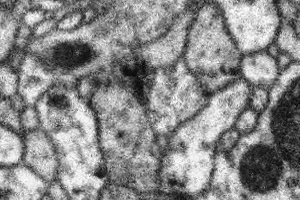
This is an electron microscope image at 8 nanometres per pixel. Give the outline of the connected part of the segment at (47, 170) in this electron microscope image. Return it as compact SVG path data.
M41 129L27 130L24 138L24 159L45 181L56 180L58 157L50 137Z

